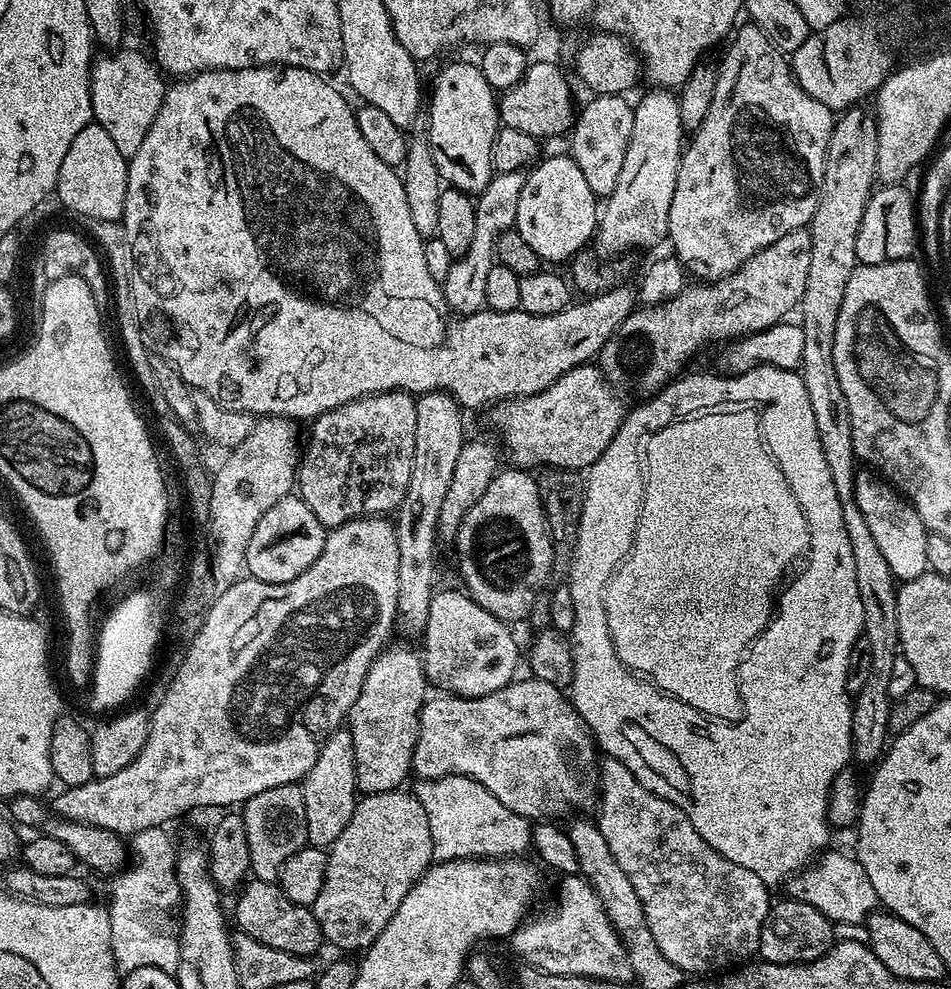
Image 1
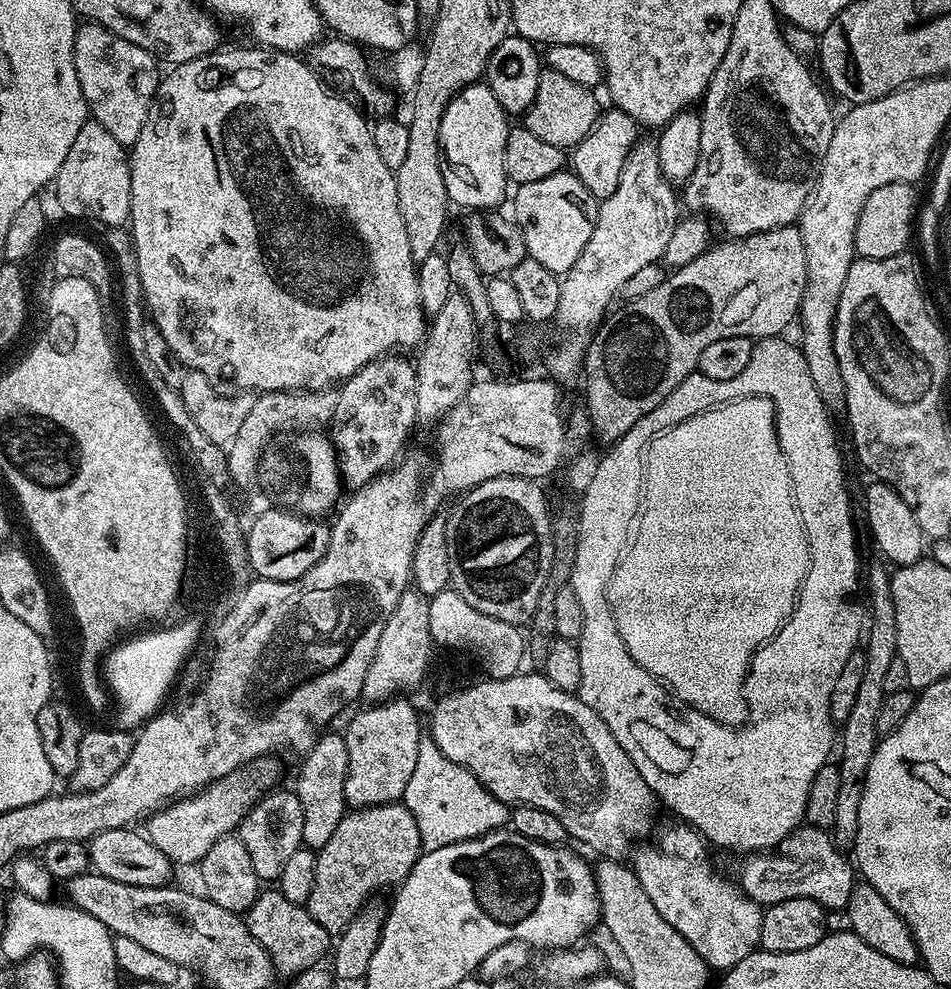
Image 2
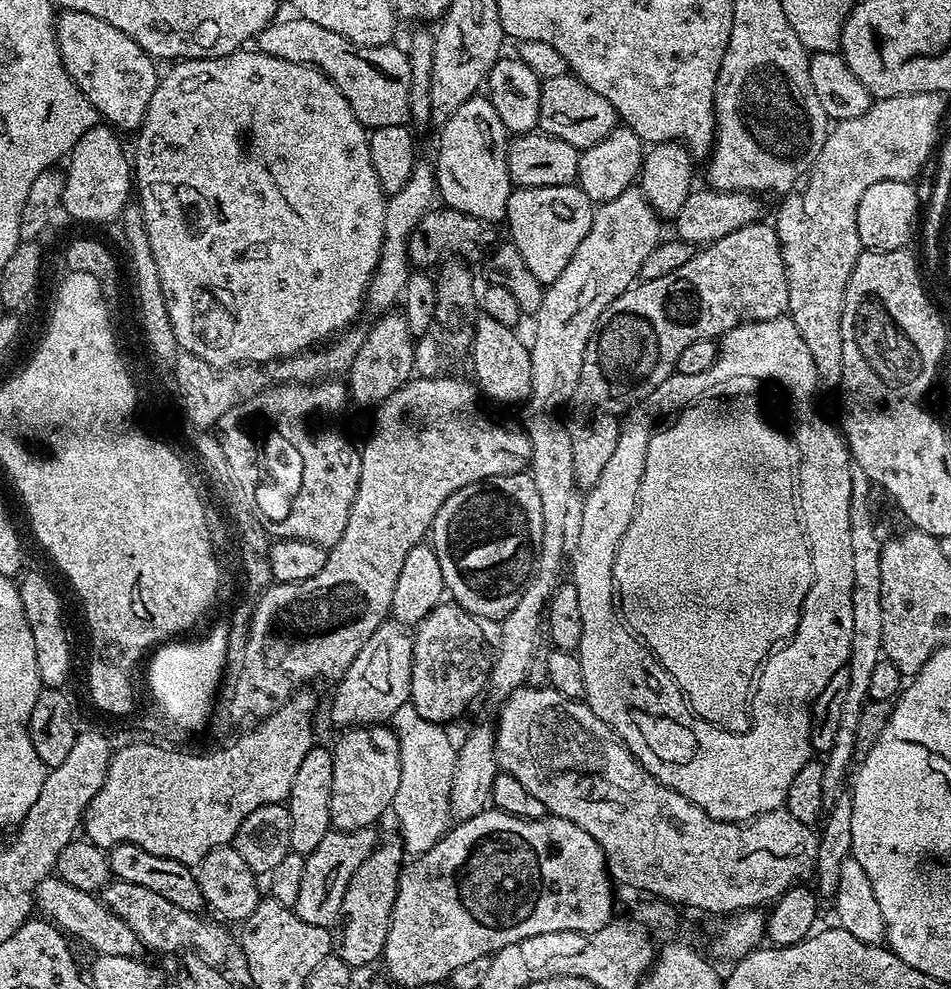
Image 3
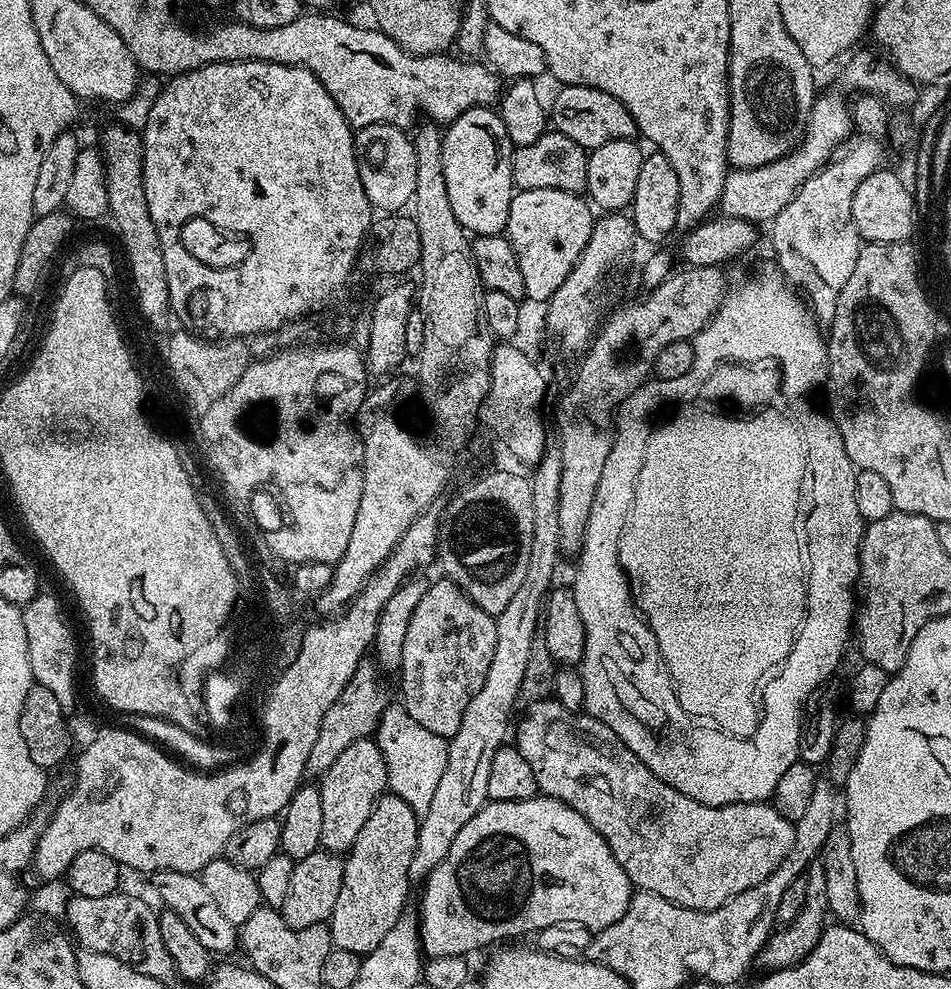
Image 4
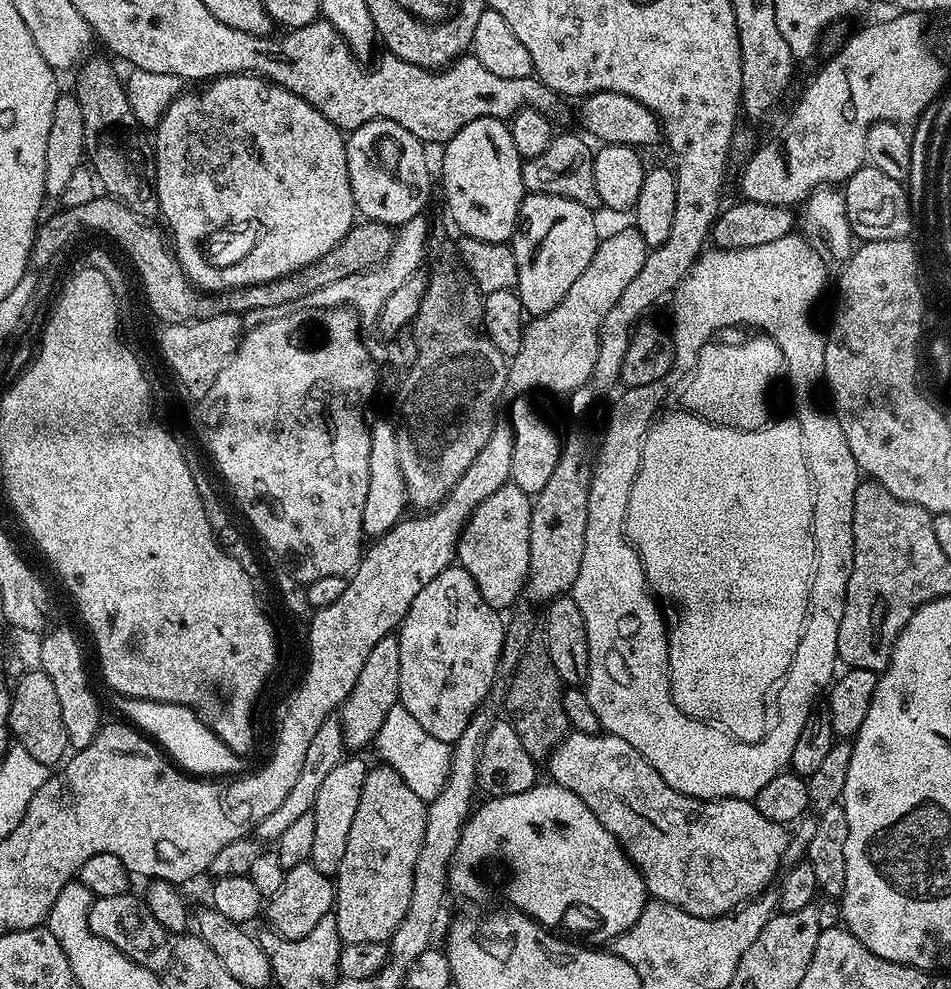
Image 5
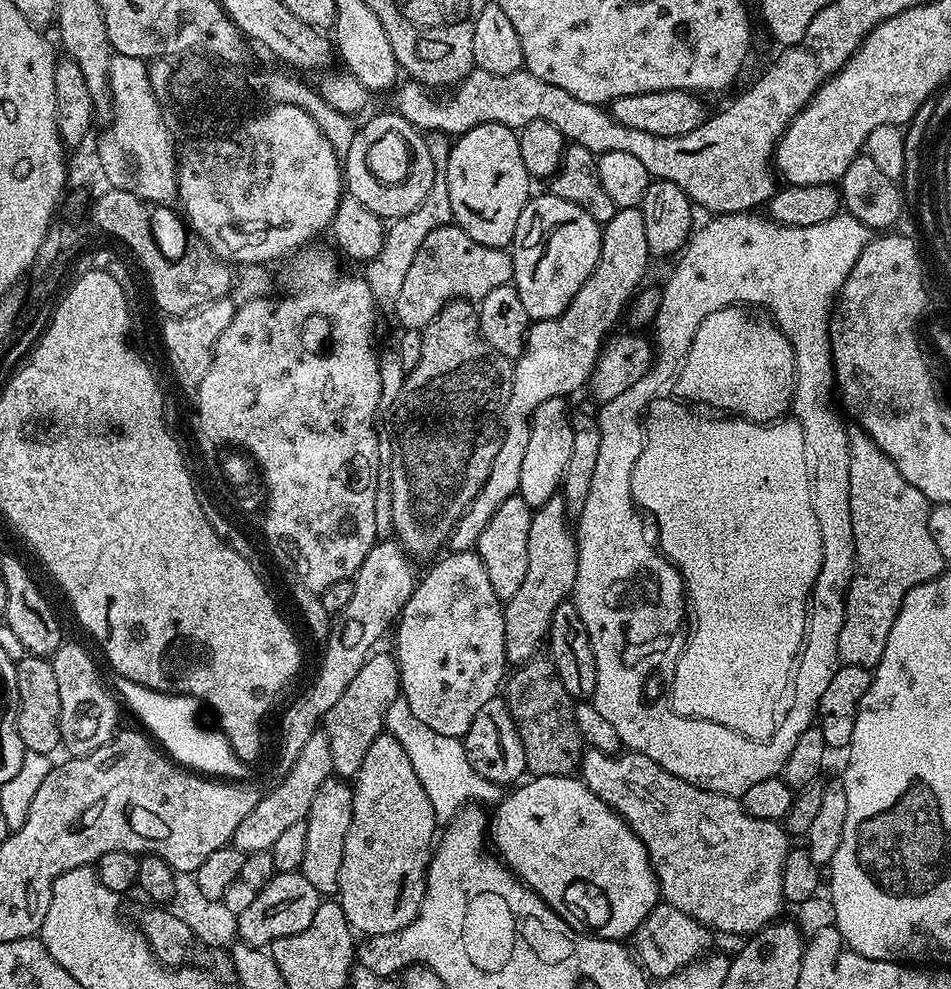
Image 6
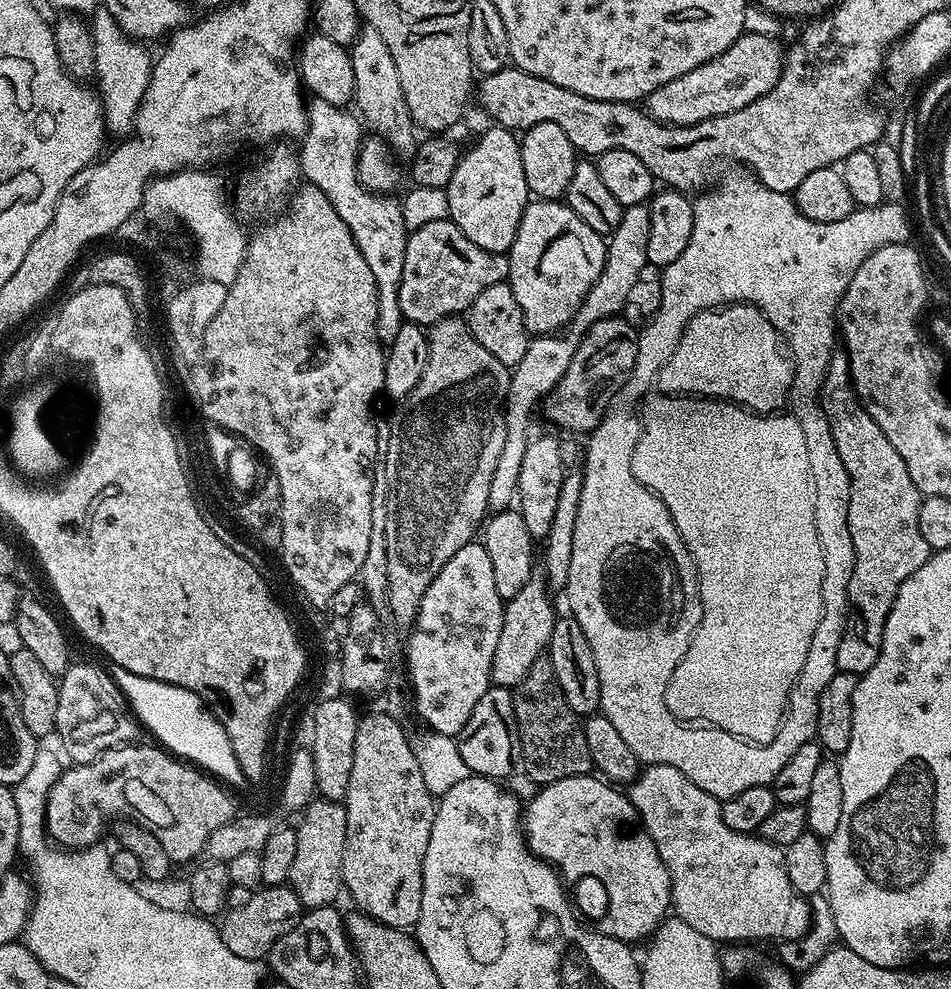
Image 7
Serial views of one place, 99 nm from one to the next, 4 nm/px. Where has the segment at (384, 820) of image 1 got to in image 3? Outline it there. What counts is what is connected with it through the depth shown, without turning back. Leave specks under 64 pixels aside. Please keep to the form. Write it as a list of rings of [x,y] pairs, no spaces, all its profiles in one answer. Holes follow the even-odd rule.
[[[375,827],[354,830],[353,832],[337,832],[330,830],[326,838],[311,854],[304,857],[306,871],[302,874],[302,887],[298,889],[298,902],[294,906],[298,918],[302,922],[310,922],[310,926],[322,926],[329,930],[339,925],[342,917],[342,898],[346,898],[346,886],[350,886],[350,878],[358,866],[362,866],[378,847],[378,835]]]

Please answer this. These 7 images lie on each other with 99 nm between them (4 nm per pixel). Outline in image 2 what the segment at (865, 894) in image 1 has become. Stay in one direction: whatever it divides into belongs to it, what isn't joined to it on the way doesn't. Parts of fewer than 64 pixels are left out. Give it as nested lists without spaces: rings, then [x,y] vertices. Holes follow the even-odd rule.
[[[801,826],[792,831],[775,850],[752,854],[740,868],[738,886],[754,903],[767,906],[786,902],[786,898],[810,898],[825,909],[847,909],[854,883],[854,868],[837,848],[835,840],[825,829]]]

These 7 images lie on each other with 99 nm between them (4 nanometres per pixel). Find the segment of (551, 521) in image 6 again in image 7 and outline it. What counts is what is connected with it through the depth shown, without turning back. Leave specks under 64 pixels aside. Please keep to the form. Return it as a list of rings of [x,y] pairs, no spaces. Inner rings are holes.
[[[534,574],[514,598],[507,600],[502,618],[502,634],[498,634],[498,647],[494,649],[492,663],[492,684],[498,688],[516,689],[518,682],[530,674],[530,666],[540,656],[545,655],[552,640],[558,612],[552,609],[552,600],[543,575]]]

